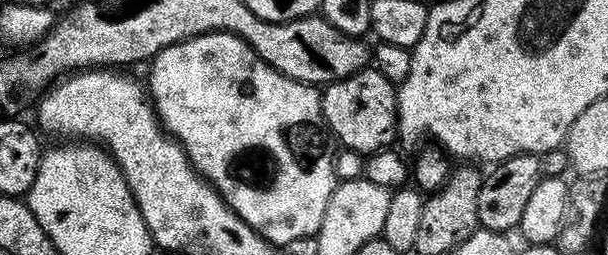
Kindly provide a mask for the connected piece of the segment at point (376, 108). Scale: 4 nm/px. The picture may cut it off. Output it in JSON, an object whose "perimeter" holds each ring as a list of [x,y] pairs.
{"perimeter":[[[362,69],[336,83],[324,84],[321,91],[321,112],[325,126],[349,151],[362,151],[365,157],[386,150],[397,133],[397,87],[381,71]]]}

